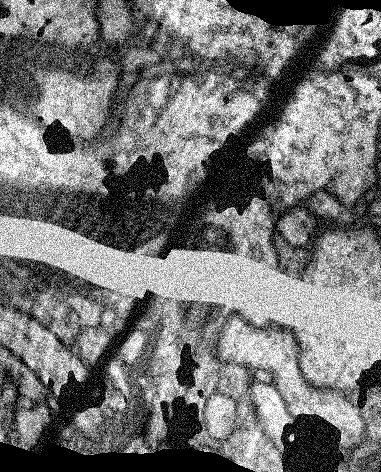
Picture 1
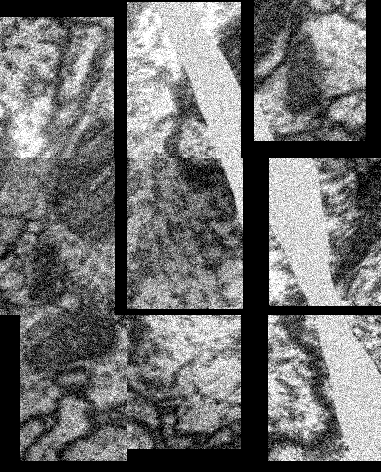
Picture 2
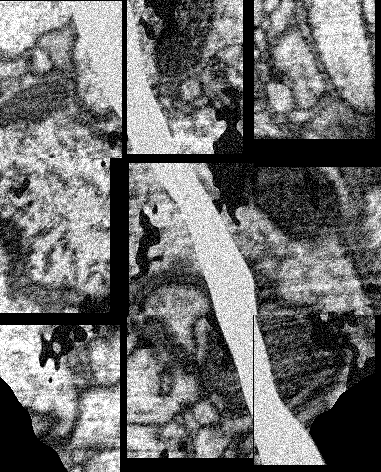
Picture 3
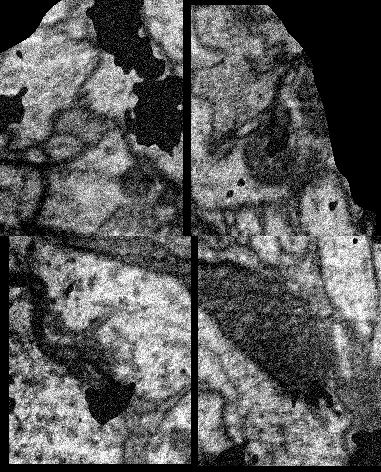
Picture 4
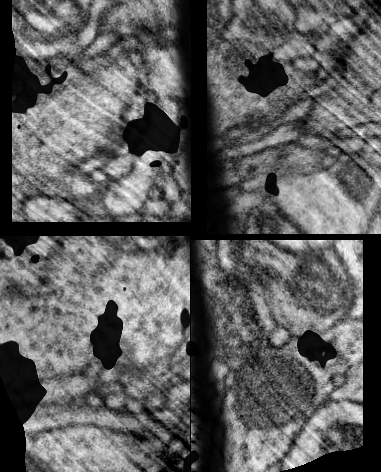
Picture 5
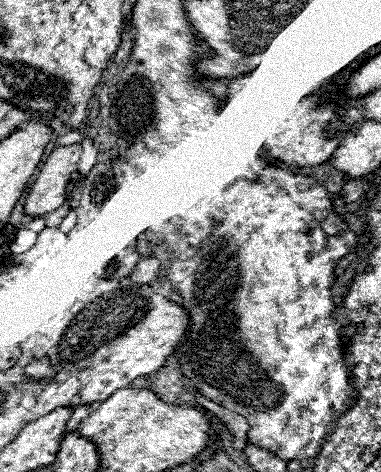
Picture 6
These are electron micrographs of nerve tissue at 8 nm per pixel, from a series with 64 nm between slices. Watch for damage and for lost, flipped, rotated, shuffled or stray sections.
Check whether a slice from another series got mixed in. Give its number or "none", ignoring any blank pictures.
5

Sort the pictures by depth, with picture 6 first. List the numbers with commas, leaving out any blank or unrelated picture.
6, 3, 2, 1, 4

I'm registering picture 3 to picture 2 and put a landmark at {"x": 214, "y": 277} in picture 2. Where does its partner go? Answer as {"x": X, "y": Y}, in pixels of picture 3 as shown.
{"x": 73, "y": 243}

